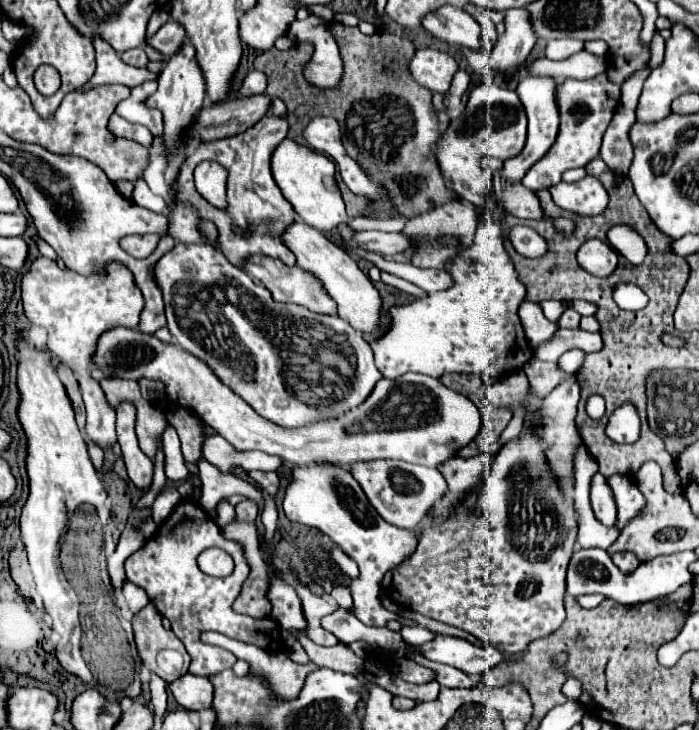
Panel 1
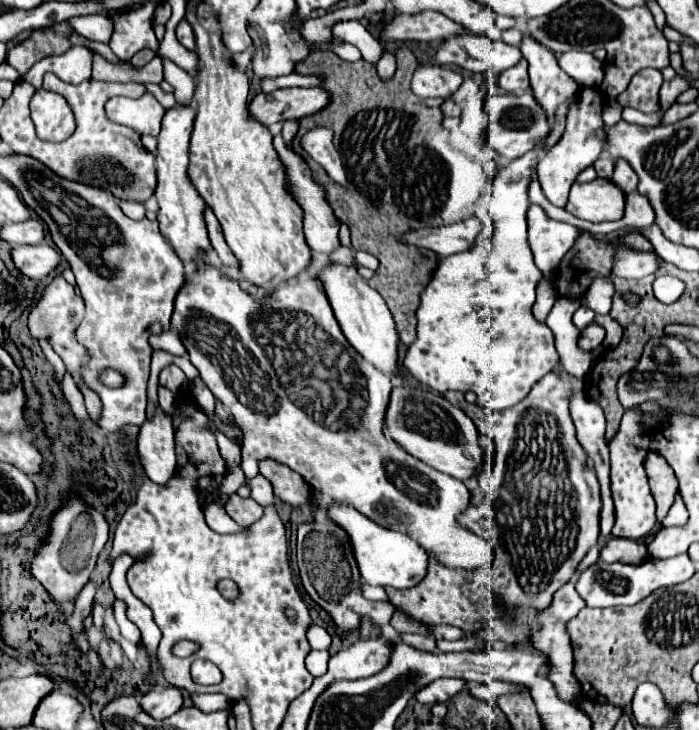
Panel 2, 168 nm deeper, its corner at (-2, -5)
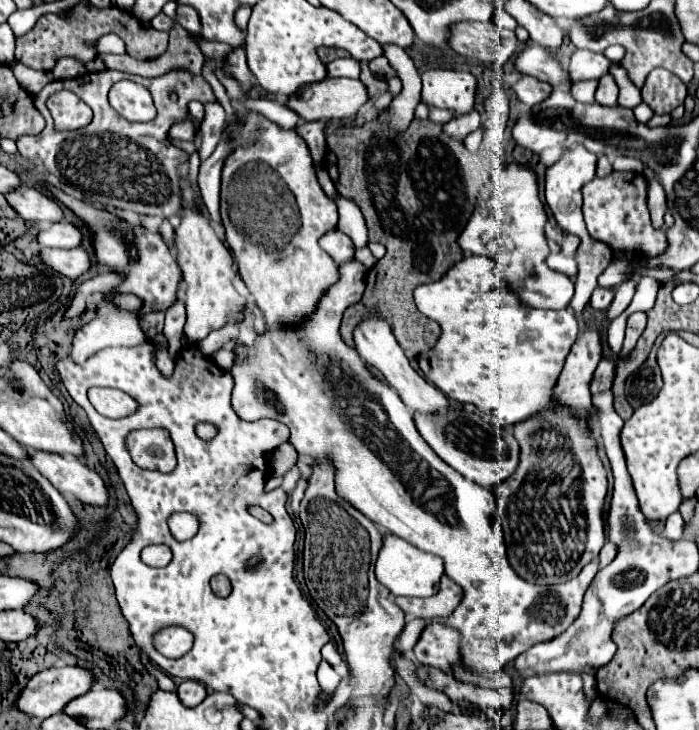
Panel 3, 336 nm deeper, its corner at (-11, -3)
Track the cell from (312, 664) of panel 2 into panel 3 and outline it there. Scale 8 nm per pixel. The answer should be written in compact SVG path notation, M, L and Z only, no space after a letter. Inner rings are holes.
M323 661L321 665L319 665L319 671L317 671L317 679L319 679L319 685L321 685L321 691L331 699L333 697L333 693L335 693L335 689L339 687L339 681L341 681L341 677L335 673L335 669L327 663L327 661Z

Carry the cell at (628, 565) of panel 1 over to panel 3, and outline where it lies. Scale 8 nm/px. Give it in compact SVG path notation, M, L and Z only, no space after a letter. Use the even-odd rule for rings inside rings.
M607 541L607 543L603 545L601 553L599 553L599 567L605 567L605 565L609 565L609 563L613 561L613 557L615 557L615 545Z

